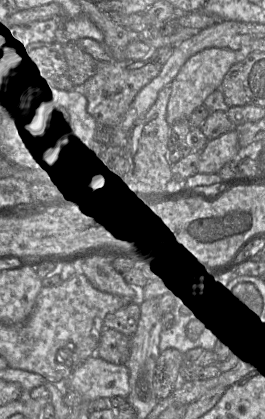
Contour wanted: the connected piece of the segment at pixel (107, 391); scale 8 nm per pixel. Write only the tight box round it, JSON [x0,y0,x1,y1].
[67,354,129,402]

